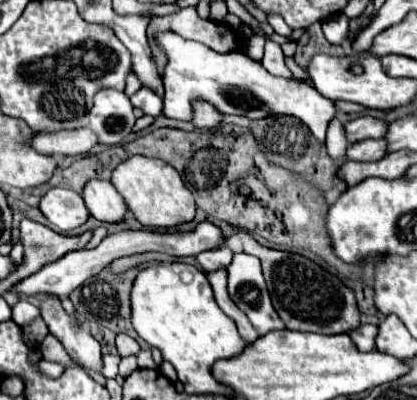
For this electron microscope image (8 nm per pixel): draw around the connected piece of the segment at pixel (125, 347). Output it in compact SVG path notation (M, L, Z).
M118 334L118 336L116 336L116 348L118 348L118 354L120 354L122 358L134 356L134 354L140 352L138 342L136 342L134 338L130 338L128 334Z

